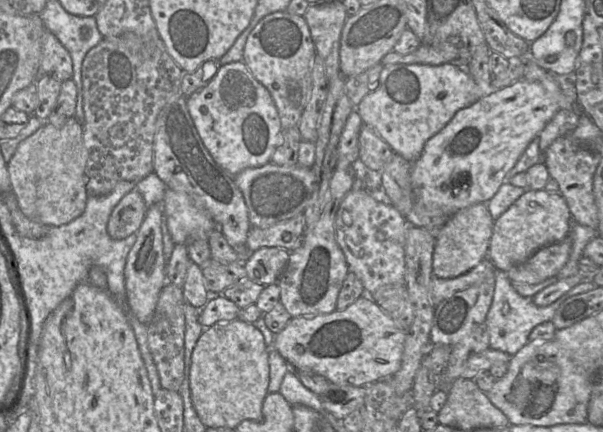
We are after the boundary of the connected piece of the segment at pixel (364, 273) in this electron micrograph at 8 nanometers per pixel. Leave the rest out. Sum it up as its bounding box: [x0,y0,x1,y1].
[335,188,408,296]

